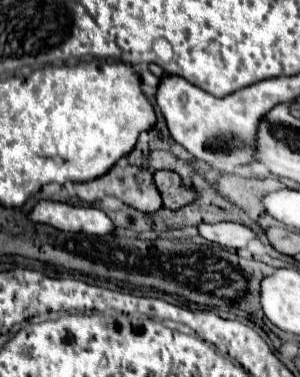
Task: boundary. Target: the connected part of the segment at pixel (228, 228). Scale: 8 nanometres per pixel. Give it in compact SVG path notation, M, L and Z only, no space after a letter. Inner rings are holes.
M202 223L198 227L200 235L212 243L218 243L222 247L246 247L250 239L256 239L256 233L244 225L244 223L214 223L206 225Z

